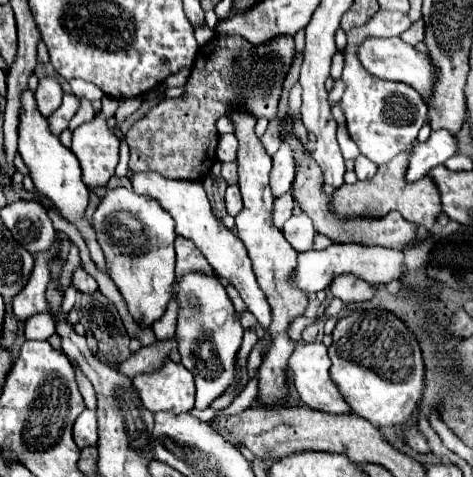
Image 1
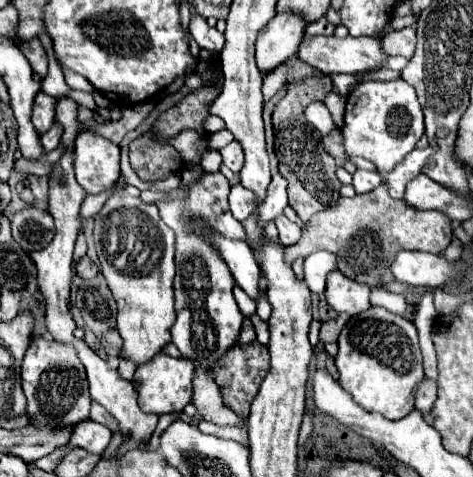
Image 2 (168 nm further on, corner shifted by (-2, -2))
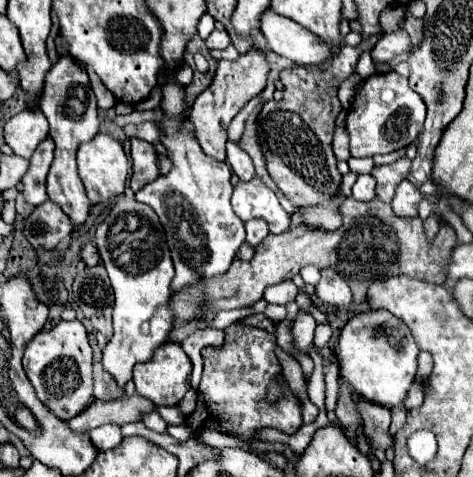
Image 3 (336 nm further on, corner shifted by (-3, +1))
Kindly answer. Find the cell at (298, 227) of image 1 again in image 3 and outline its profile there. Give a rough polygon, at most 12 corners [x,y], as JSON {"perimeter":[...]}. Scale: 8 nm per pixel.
{"perimeter":[[260,180],[238,182],[232,208],[240,220],[262,218],[272,234],[290,216]]}

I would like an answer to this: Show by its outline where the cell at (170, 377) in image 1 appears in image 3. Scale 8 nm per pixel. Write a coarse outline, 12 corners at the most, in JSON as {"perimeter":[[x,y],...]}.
{"perimeter":[[178,342],[134,366],[136,392],[176,406],[192,362]]}

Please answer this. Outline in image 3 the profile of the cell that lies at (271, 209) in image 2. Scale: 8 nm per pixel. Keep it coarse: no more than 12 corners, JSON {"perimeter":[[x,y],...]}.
{"perimeter":[[264,220],[246,222],[246,242],[256,248],[268,236]]}

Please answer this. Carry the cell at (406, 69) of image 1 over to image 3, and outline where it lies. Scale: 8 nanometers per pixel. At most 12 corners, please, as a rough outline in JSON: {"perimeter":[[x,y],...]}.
{"perimeter":[[272,12],[260,30],[278,56],[318,66],[334,54],[300,24]]}

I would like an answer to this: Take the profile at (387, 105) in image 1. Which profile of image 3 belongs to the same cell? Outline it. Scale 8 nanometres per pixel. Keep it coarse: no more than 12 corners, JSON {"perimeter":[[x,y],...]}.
{"perimeter":[[396,72],[362,82],[348,110],[350,154],[416,142],[426,104]]}

